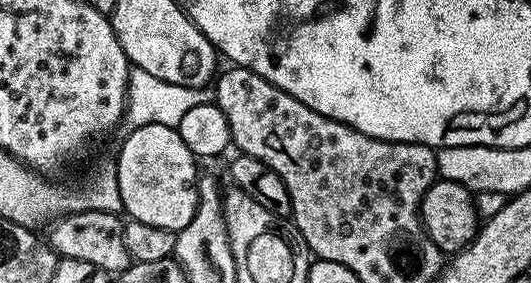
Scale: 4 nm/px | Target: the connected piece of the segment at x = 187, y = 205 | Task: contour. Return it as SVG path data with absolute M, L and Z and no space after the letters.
M152 123L132 128L128 134L121 143L121 152L115 156L119 197L124 214L135 221L143 221L143 225L159 225L159 229L168 231L183 230L187 221L195 217L197 208L198 160L191 153L191 149L183 145L183 137L179 137L175 127Z

